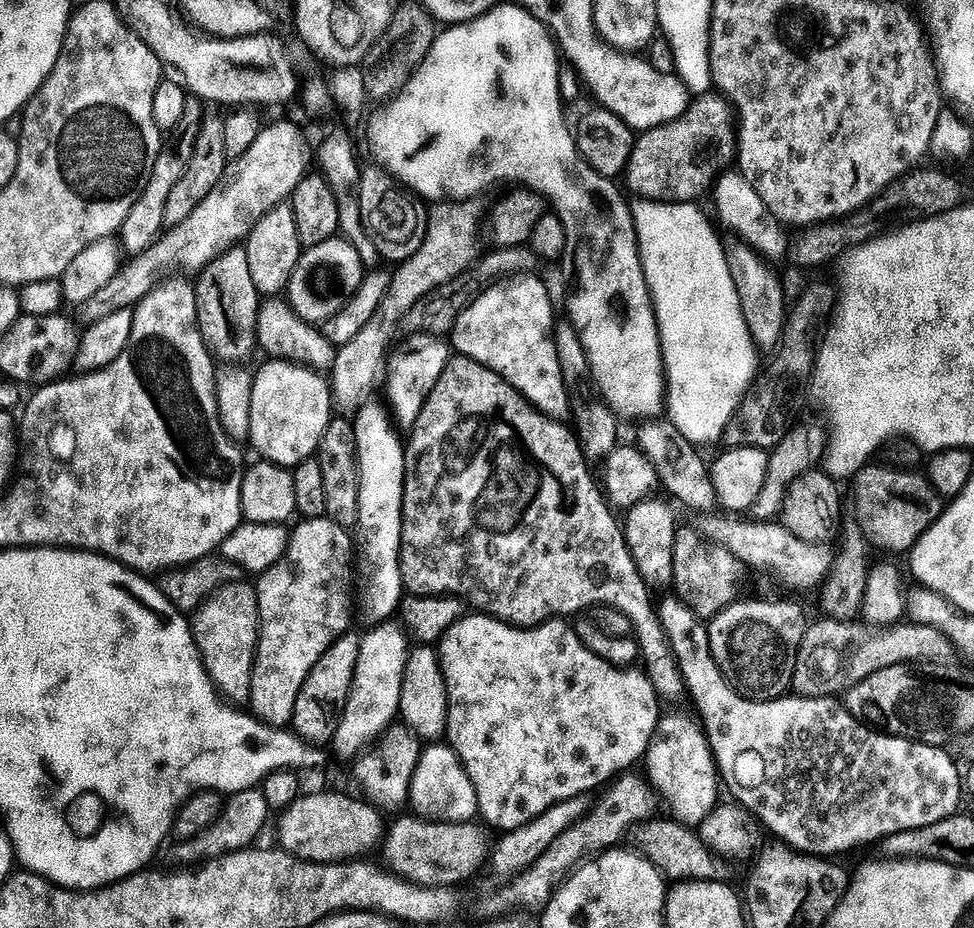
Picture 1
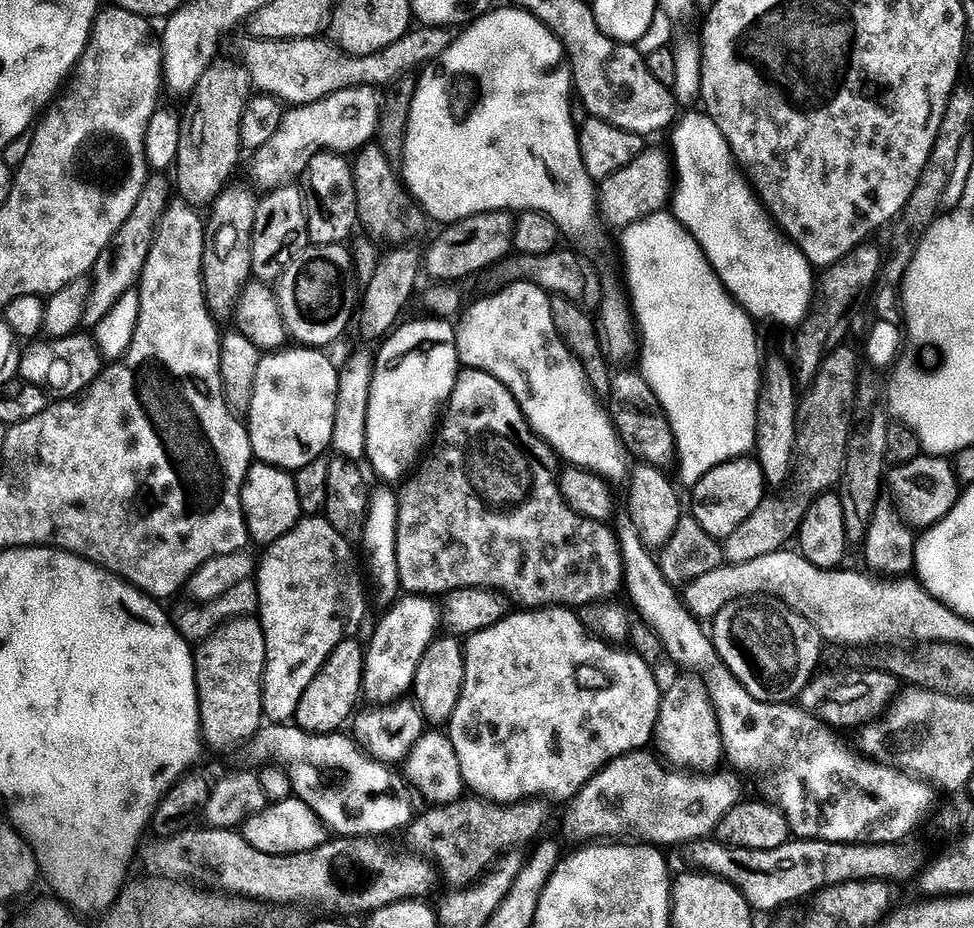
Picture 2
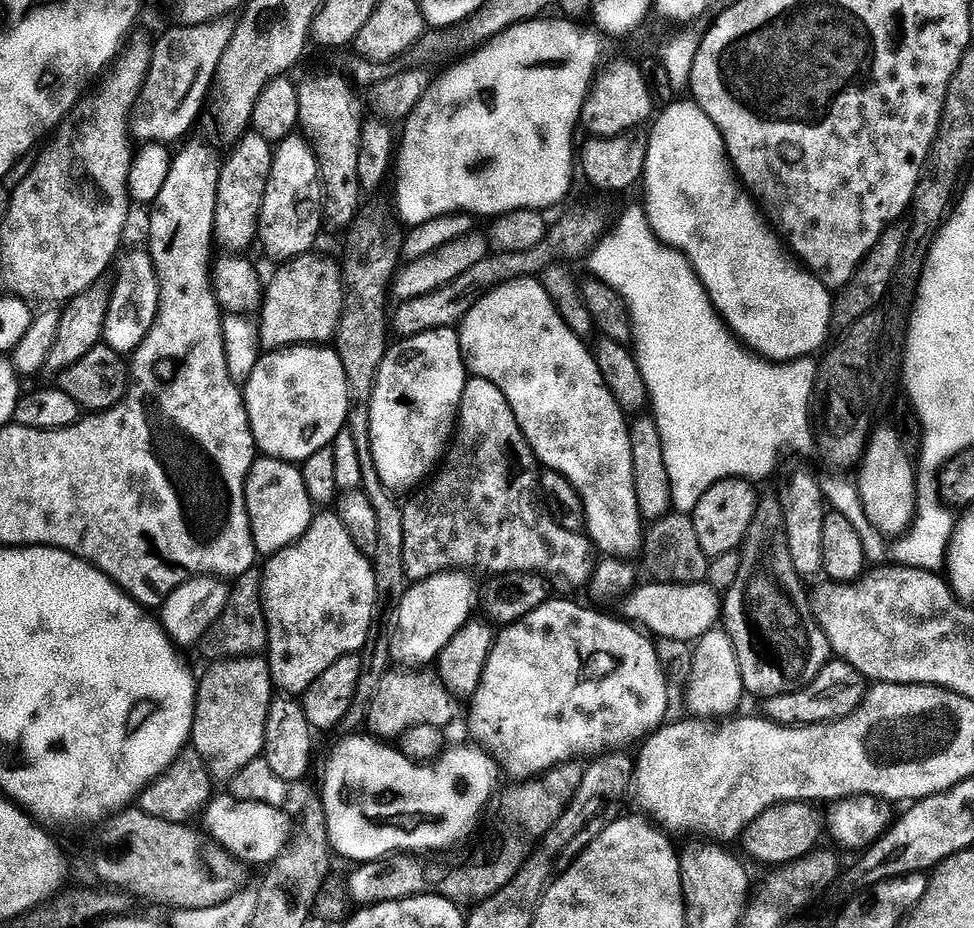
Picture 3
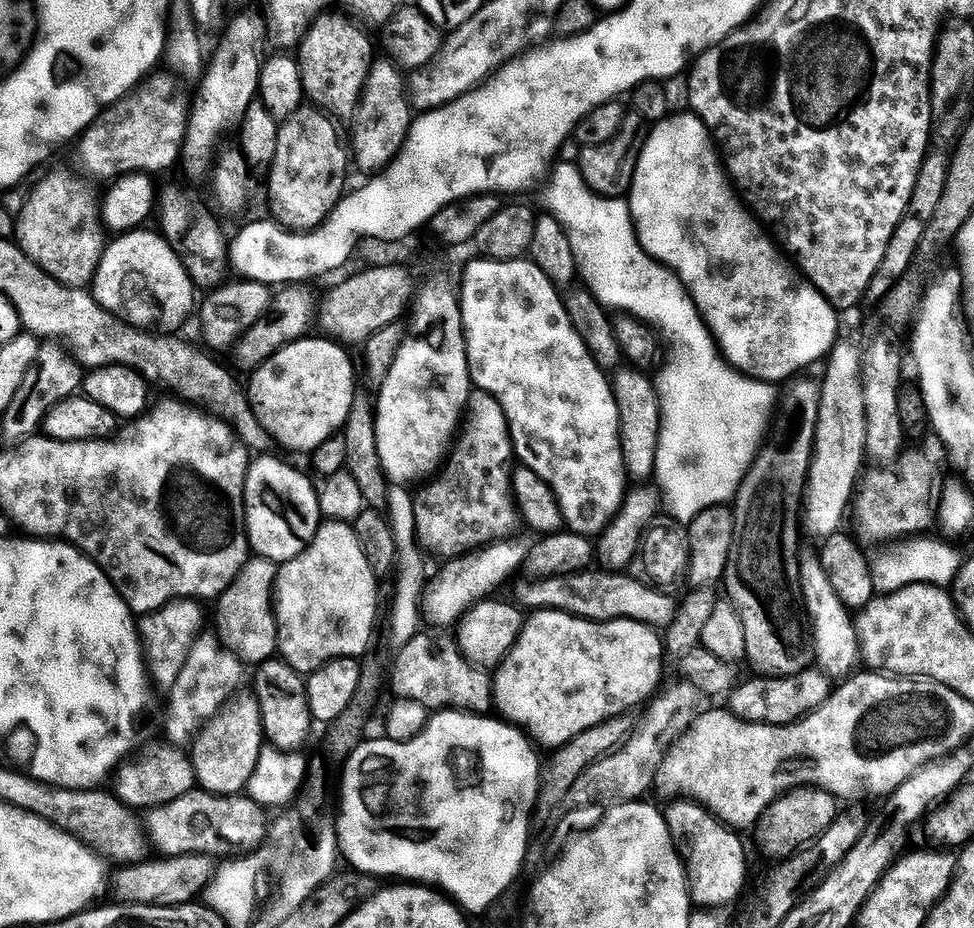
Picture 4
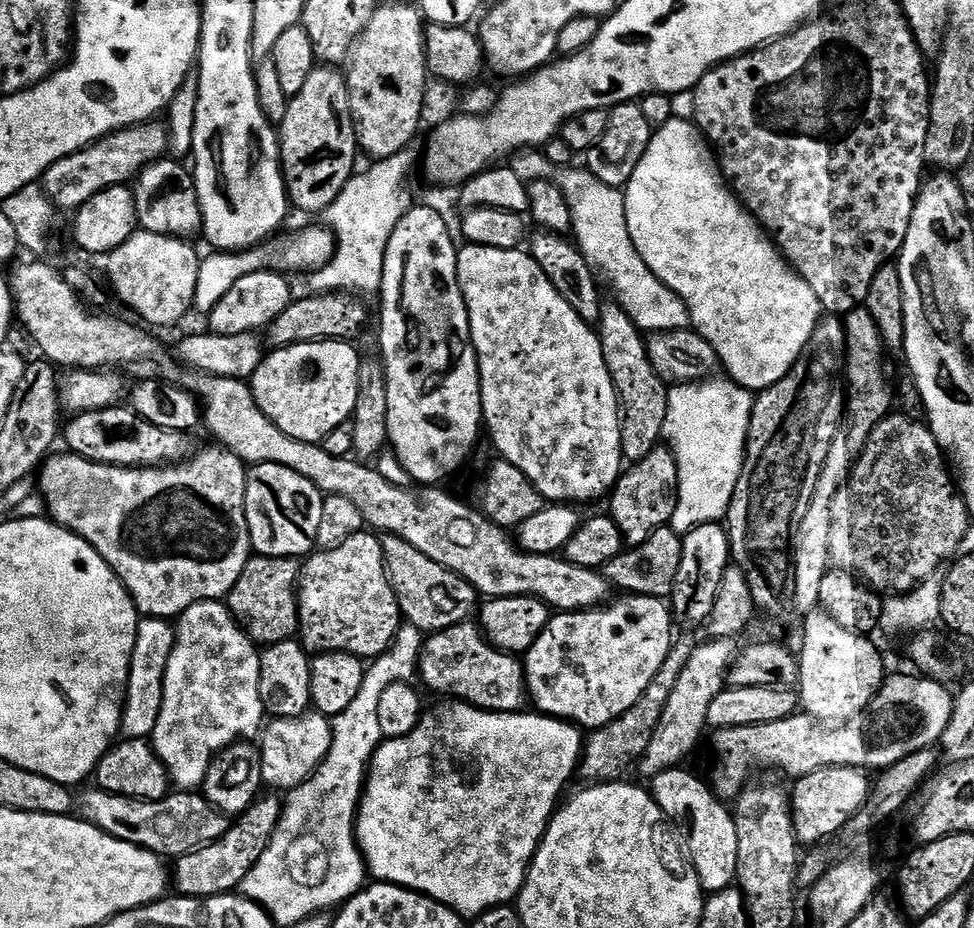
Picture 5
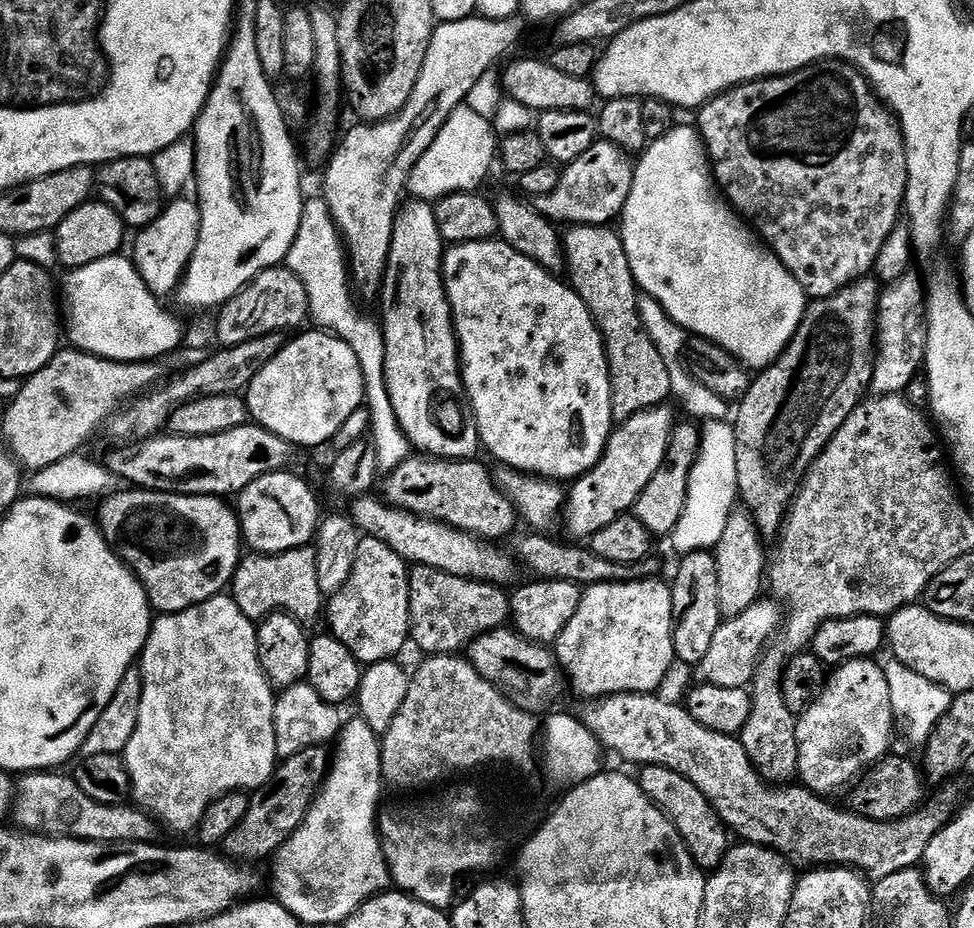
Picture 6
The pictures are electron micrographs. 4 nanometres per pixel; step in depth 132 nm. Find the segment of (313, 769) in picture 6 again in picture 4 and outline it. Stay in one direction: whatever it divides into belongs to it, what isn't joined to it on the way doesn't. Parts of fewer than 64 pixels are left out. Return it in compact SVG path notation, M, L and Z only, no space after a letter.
M193 854L160 859L117 867L116 873L110 876L110 888L112 884L112 892L116 895L113 897L121 904L155 904L158 908L178 908L203 897L218 869L210 856Z

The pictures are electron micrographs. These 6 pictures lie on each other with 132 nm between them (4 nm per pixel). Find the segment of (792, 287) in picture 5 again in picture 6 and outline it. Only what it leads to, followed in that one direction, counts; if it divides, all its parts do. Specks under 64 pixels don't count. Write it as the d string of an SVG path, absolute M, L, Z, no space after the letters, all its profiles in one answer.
M674 126L665 136L651 141L645 147L634 168L634 182L630 186L630 198L626 198L626 206L622 213L623 220L622 235L626 258L630 262L630 270L636 279L637 289L643 295L653 296L666 310L666 314L670 314L670 318L674 318L674 322L683 326L685 332L693 337L709 340L722 346L749 369L763 370L779 358L784 352L784 347L794 338L794 334L802 322L804 311L810 303L809 297L805 296L802 286L794 278L794 274L790 274L790 270L786 270L786 266L782 266L782 262L776 257L775 252L762 243L759 235L745 223L740 213L722 195L708 159L708 149L705 148L704 140L695 127L677 128Z

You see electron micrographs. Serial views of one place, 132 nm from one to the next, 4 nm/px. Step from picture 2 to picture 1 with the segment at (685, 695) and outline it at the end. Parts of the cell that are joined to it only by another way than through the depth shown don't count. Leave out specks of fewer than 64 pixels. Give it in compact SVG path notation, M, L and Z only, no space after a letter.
M661 715L660 724L648 744L646 779L661 801L668 803L671 819L687 826L699 826L718 806L722 780L716 758L703 727L695 719Z

